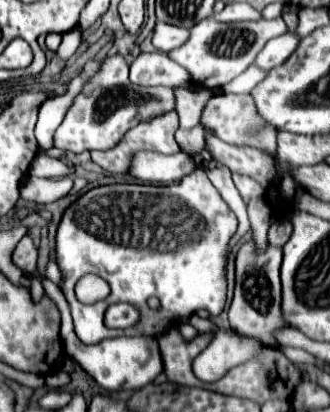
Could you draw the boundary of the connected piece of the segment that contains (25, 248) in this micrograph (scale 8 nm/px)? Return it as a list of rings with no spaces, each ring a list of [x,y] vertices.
[[[22,239],[12,255],[12,261],[22,267],[26,273],[32,273],[36,269],[36,257],[38,257],[38,251],[34,245],[30,245],[32,239]]]

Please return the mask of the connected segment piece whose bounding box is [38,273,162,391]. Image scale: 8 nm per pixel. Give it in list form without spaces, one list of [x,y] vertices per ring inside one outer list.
[[[38,274],[45,293],[56,303],[61,312],[62,343],[66,355],[74,357],[84,371],[96,379],[96,383],[106,391],[134,391],[140,387],[146,387],[162,373],[162,357],[158,353],[158,343],[154,337],[116,337],[100,341],[98,345],[82,345],[74,333],[73,321],[69,305],[60,288],[48,279]]]

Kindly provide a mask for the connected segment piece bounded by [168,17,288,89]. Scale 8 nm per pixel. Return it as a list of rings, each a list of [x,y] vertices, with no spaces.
[[[208,17],[206,21],[200,21],[190,29],[190,37],[184,45],[172,49],[168,57],[182,65],[192,83],[198,87],[222,87],[224,83],[238,77],[242,71],[248,69],[248,65],[254,61],[258,51],[268,43],[268,39],[284,35],[288,31],[282,17],[276,19],[258,19],[258,21],[246,21],[246,23],[220,23],[214,17]]]

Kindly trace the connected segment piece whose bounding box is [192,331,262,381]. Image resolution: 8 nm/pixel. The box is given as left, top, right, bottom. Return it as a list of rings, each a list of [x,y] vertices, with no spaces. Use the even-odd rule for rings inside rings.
[[[216,331],[212,342],[194,359],[193,372],[200,381],[216,381],[234,365],[250,361],[258,345],[262,343],[252,337]]]

